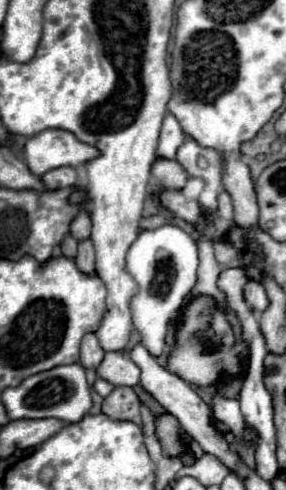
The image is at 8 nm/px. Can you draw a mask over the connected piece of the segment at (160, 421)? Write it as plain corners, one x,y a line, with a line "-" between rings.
164,413
156,417
154,423
156,423
156,437
160,439
166,457
180,457
190,447
190,435
182,431
174,415

